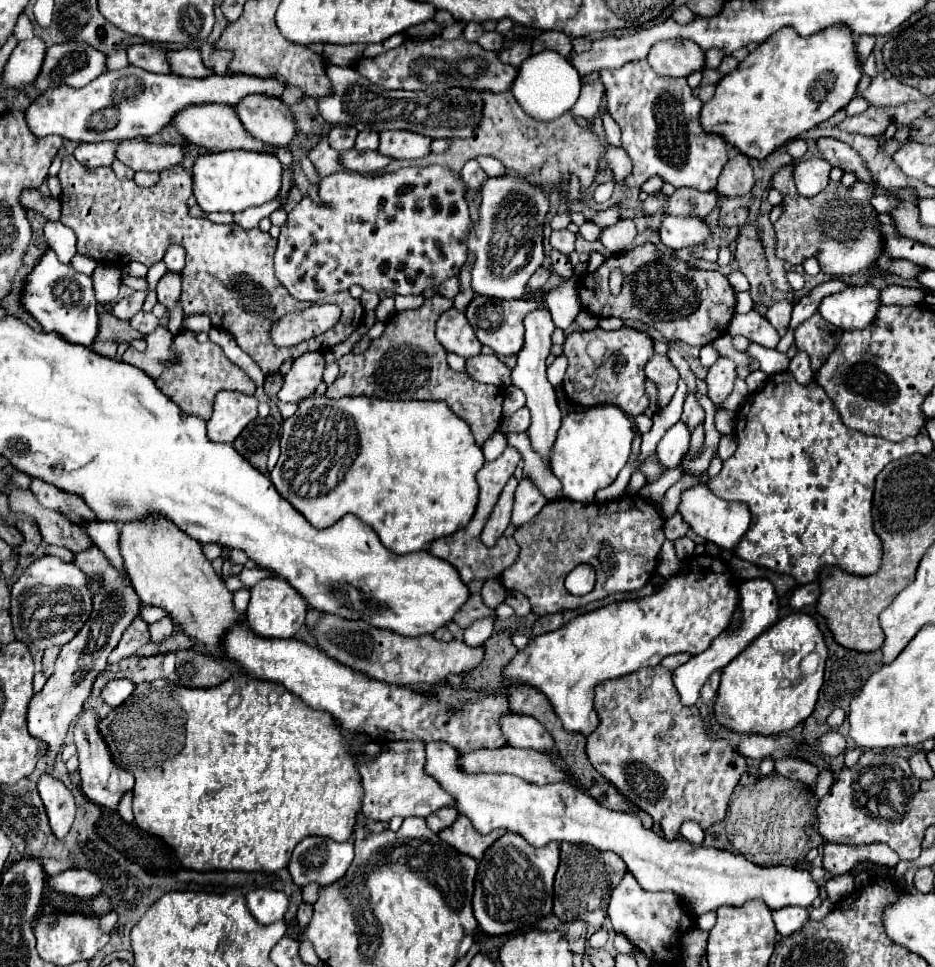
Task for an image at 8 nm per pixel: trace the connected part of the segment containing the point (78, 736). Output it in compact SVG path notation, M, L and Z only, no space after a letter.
M88 710L78 716L78 722L74 726L74 744L76 744L78 756L80 756L78 772L80 772L80 788L82 788L84 796L98 806L116 810L122 796L134 788L134 776L122 768L116 768L116 764L112 762L110 750L98 732L98 716L94 712Z

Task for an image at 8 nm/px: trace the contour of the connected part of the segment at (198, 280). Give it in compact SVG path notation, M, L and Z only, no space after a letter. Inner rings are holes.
M66 156L58 178L62 184L60 222L76 232L80 254L118 266L132 260L152 266L162 260L170 244L182 244L186 248L180 296L184 314L200 312L210 316L212 326L232 334L238 346L262 368L264 374L276 374L288 358L296 360L306 352L324 352L346 340L364 316L360 300L352 298L350 292L342 292L338 300L336 296L330 298L330 302L342 308L342 318L328 334L306 340L304 346L278 348L270 340L272 324L290 312L312 306L312 302L294 300L274 276L272 256L276 240L268 232L262 232L260 228L244 230L238 224L214 224L204 218L192 218L186 206L186 200L192 196L192 182L190 174L186 174L180 164L164 170L160 174L162 182L156 186L142 188L134 180L116 178L110 166L84 168L74 156Z

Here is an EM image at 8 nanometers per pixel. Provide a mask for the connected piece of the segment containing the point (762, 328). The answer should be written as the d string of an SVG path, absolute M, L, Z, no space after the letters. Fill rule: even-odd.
M752 310L750 314L734 314L734 318L728 326L728 334L746 336L750 342L760 344L764 348L776 348L776 344L780 342L778 332L756 310Z

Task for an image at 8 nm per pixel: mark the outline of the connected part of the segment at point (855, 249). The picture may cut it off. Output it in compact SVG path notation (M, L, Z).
M784 166L774 176L772 186L786 194L782 202L786 210L774 224L778 238L778 258L794 266L800 266L806 258L816 258L822 272L830 276L854 274L874 266L876 258L882 254L882 234L876 228L880 222L870 206L870 198L874 196L872 186L856 182L846 190L840 182L830 180L820 194L806 198L800 196L794 186L792 166Z

